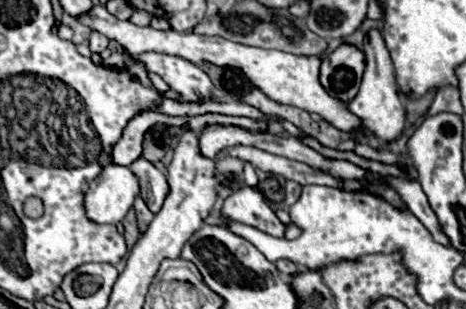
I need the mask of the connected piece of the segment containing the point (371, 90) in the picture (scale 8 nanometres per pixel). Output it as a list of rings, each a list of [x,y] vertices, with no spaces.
[[[376,28],[368,30],[368,34],[364,36],[362,52],[366,58],[364,78],[362,78],[362,86],[360,86],[358,96],[350,102],[350,110],[354,114],[358,114],[358,118],[362,118],[362,122],[364,122],[364,126],[382,142],[396,140],[406,126],[406,112],[404,112],[396,82],[394,82],[394,68],[392,68],[390,54],[386,50],[386,44],[384,44],[380,30],[376,30]]]

